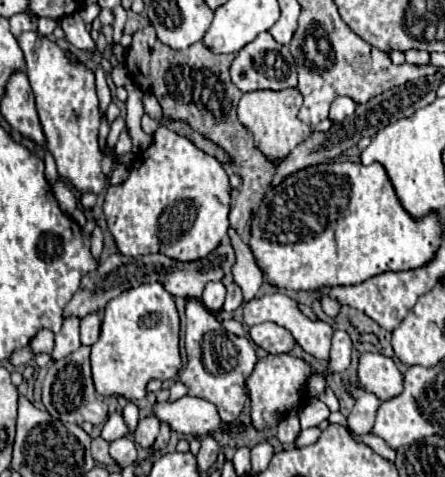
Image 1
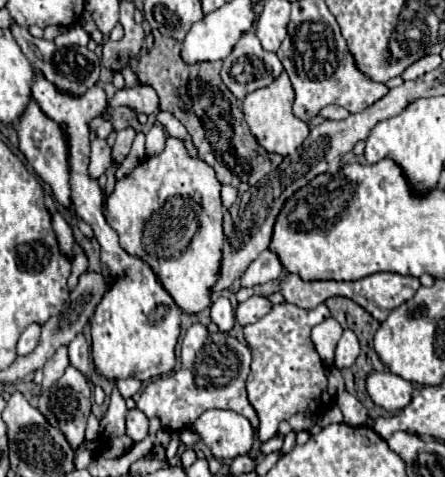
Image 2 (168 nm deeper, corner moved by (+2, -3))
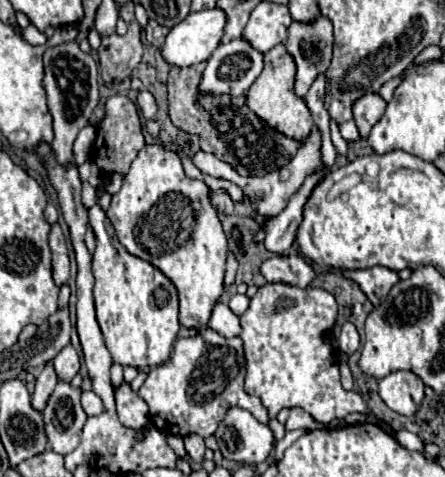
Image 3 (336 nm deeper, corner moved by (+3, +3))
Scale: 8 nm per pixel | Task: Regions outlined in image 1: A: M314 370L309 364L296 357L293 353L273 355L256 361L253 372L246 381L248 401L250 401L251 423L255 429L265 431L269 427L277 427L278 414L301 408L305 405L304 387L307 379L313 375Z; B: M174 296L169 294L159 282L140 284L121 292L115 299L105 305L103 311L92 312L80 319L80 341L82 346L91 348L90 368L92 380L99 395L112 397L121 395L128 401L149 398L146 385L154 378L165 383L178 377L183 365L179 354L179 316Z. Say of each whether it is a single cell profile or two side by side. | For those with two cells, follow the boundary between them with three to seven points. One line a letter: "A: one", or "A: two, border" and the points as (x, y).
A: one
B: two, border (102, 311), (98, 338), (89, 346)

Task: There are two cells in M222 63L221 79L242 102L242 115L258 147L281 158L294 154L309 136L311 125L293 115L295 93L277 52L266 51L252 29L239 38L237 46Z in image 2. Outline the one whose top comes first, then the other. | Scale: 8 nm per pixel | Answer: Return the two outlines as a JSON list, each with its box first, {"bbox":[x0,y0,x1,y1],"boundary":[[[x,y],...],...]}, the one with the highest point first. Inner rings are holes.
[{"bbox":[221,29,284,102],"boundary":[[[253,29],[239,38],[237,46],[225,60],[222,60],[222,63],[221,79],[229,88],[229,91],[241,102],[249,93],[272,86],[275,79],[284,73],[283,64],[277,56],[277,52],[266,51]]]},{"bbox":[242,72,311,158],"boundary":[[[286,72],[277,77],[272,86],[253,91],[245,97],[242,102],[242,115],[244,115],[245,122],[262,152],[267,152],[271,156],[280,155],[281,158],[285,158],[294,154],[303,145],[306,137],[309,136],[311,125],[293,115],[294,99],[295,93]]]}]

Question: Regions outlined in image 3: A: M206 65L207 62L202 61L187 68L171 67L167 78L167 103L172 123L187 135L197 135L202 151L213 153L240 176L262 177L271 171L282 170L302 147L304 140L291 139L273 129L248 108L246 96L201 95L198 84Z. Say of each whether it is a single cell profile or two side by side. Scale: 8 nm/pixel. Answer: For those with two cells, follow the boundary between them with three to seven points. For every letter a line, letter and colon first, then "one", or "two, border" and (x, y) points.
A: one

